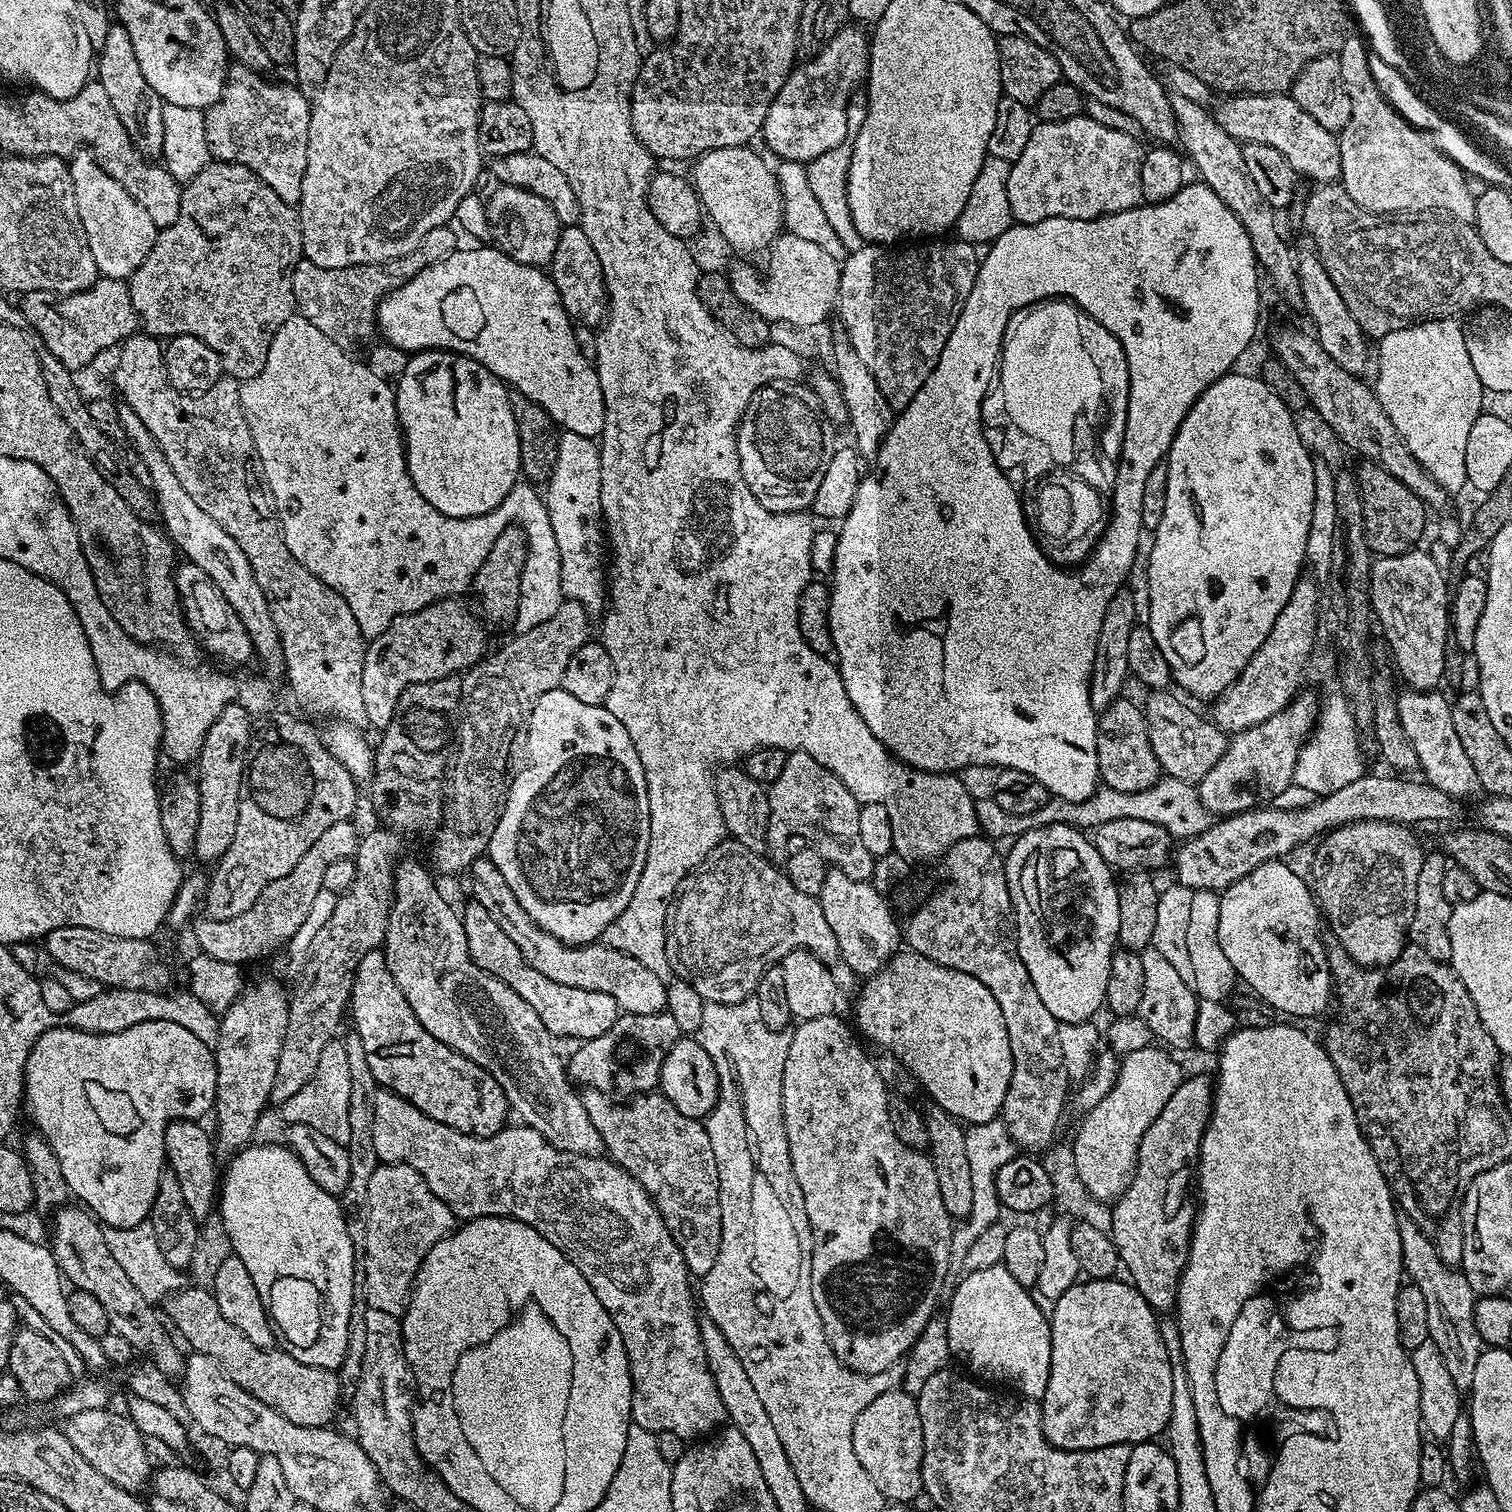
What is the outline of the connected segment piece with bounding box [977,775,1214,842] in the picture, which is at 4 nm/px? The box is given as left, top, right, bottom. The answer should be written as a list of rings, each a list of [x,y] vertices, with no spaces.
[[[1161,775],[1154,786],[1137,792],[1123,792],[1101,786],[1082,802],[1052,798],[1046,806],[1042,806],[1042,810],[1034,810],[1034,814],[1010,814],[988,798],[985,804],[981,803],[977,807],[977,818],[979,831],[996,842],[1000,842],[1003,836],[1015,838],[1029,832],[1031,828],[1044,828],[1048,824],[1068,824],[1071,828],[1095,830],[1102,826],[1102,822],[1114,822],[1114,818],[1139,818],[1141,822],[1154,822],[1173,838],[1187,838],[1202,835],[1214,822],[1212,813],[1206,810],[1206,806],[1202,806],[1202,798],[1195,783],[1165,775]]]

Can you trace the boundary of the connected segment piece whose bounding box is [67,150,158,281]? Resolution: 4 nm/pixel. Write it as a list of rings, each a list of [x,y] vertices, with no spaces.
[[[77,150],[67,161],[68,173],[74,186],[74,198],[78,202],[78,218],[86,230],[86,242],[90,242],[90,254],[94,254],[97,273],[109,280],[127,281],[146,262],[146,254],[156,241],[156,223],[146,214],[106,170],[97,162],[90,150]]]

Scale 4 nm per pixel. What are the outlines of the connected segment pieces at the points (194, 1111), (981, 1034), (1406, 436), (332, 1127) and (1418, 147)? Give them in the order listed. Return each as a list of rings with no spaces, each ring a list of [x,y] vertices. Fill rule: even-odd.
[[[146,1021],[136,1026],[130,1026],[126,1030],[118,1030],[117,1033],[92,1033],[83,1032],[74,1028],[52,1028],[46,1030],[34,1042],[30,1050],[30,1058],[26,1058],[24,1067],[24,1094],[23,1103],[28,1104],[28,1116],[33,1120],[35,1131],[46,1138],[46,1142],[54,1150],[58,1162],[62,1162],[62,1174],[68,1183],[69,1193],[76,1196],[81,1205],[87,1208],[101,1225],[116,1228],[132,1228],[139,1223],[147,1221],[158,1194],[159,1178],[166,1169],[166,1157],[164,1155],[164,1132],[173,1120],[199,1121],[204,1111],[209,1111],[214,1100],[214,1052],[207,1048],[183,1026],[177,1022]]]
[[[900,950],[878,975],[863,981],[856,998],[854,1024],[859,1035],[865,1041],[873,1040],[877,1049],[899,1058],[917,1085],[928,1091],[927,1099],[931,1103],[942,1106],[942,1110],[968,1126],[990,1122],[1001,1115],[1012,1073],[1010,1034],[998,998],[978,978],[957,968],[942,966],[917,952]]]
[[[1456,318],[1425,320],[1422,324],[1411,324],[1409,328],[1394,330],[1379,337],[1378,344],[1380,369],[1376,372],[1374,391],[1382,402],[1382,410],[1386,410],[1390,422],[1394,422],[1410,454],[1414,454],[1416,461],[1426,469],[1438,486],[1449,494],[1467,489],[1466,438],[1470,438],[1470,426],[1474,426],[1485,407],[1486,391],[1470,364],[1467,338],[1461,321]]]
[[[333,1038],[322,1050],[322,1058],[318,1058],[318,1070],[294,1098],[290,1098],[282,1105],[285,1125],[301,1124],[314,1126],[314,1130],[322,1130],[326,1138],[342,1138],[342,1146],[350,1142],[349,1103],[350,1073],[349,1059],[346,1058],[343,1039]]]
[[[1349,34],[1338,53],[1342,82],[1350,98],[1350,122],[1338,136],[1340,180],[1346,194],[1358,206],[1382,216],[1447,214],[1453,220],[1475,221],[1476,196],[1468,185],[1469,177],[1425,133],[1407,124],[1389,106],[1370,74],[1369,49],[1357,36]]]

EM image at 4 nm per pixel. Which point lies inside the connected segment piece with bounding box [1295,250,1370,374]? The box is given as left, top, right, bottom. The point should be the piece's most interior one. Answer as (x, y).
(1337, 330)

